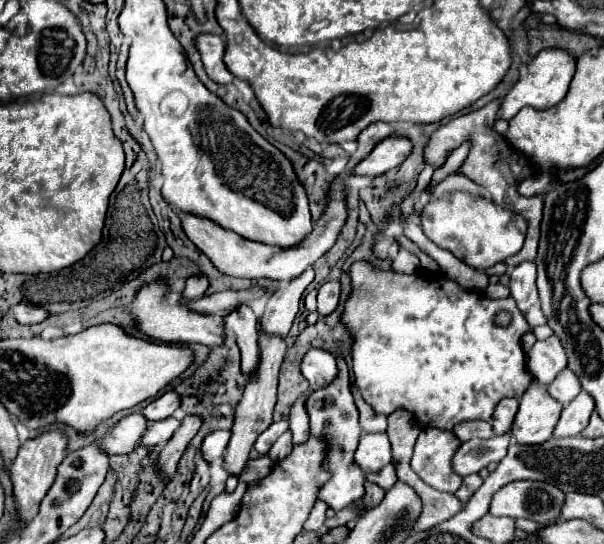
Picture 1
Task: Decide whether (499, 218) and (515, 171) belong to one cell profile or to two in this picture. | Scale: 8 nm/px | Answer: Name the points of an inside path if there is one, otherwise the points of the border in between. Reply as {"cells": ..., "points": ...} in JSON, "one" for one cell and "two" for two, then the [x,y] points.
{"cells":"two","points":[[485,197],[491,198],[500,208],[521,215],[527,222],[527,234],[523,248],[516,255],[505,259],[504,262]]}

